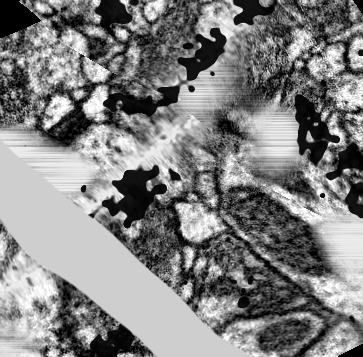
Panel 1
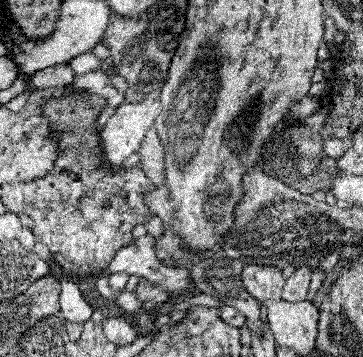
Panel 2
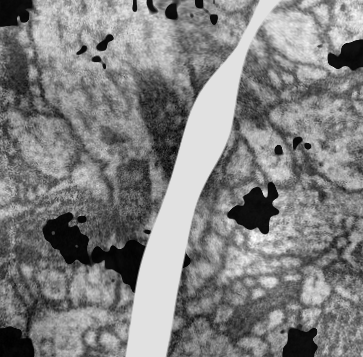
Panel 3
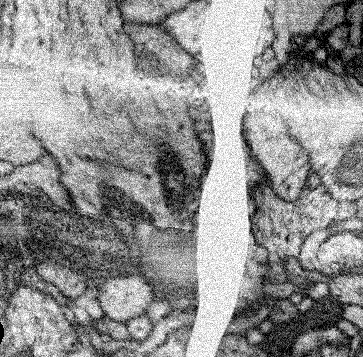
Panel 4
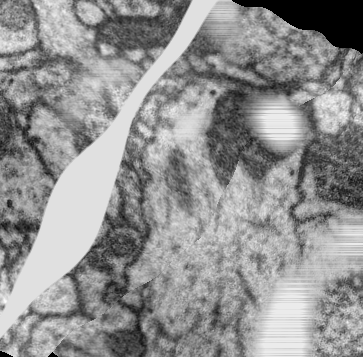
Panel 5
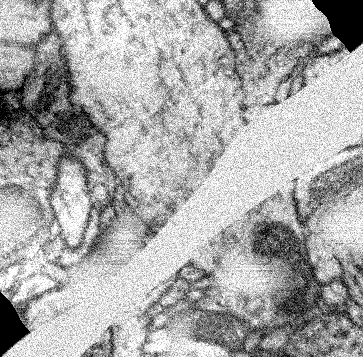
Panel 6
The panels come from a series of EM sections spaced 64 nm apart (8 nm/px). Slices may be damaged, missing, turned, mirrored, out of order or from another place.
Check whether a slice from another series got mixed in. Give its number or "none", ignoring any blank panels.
none

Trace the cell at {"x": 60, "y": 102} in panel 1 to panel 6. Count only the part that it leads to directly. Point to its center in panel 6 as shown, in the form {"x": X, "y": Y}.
{"x": 159, "y": 342}

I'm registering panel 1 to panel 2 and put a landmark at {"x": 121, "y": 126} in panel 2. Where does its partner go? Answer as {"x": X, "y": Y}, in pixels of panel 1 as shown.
{"x": 187, "y": 226}

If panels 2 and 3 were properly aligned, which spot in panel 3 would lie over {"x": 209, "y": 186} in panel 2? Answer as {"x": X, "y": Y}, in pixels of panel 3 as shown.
{"x": 143, "y": 167}

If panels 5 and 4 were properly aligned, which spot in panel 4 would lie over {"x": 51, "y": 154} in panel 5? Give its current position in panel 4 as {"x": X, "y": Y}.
{"x": 294, "y": 159}

